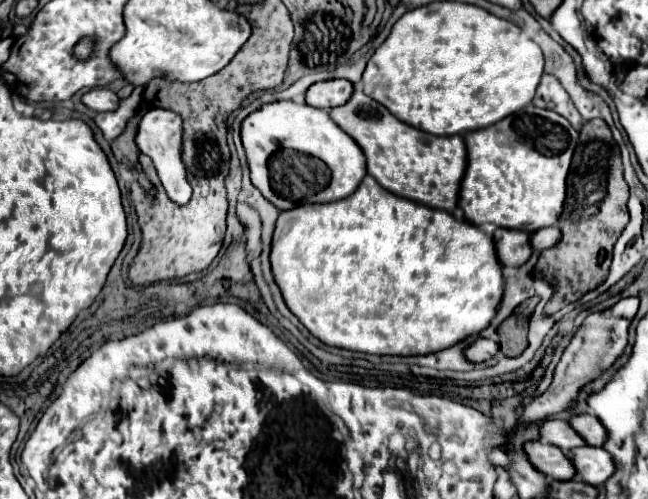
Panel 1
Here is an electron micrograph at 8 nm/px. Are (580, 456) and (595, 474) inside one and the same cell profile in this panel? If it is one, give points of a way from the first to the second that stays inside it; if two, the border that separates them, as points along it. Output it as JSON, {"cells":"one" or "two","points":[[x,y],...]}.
{"cells":"one","points":[[594,470]]}

